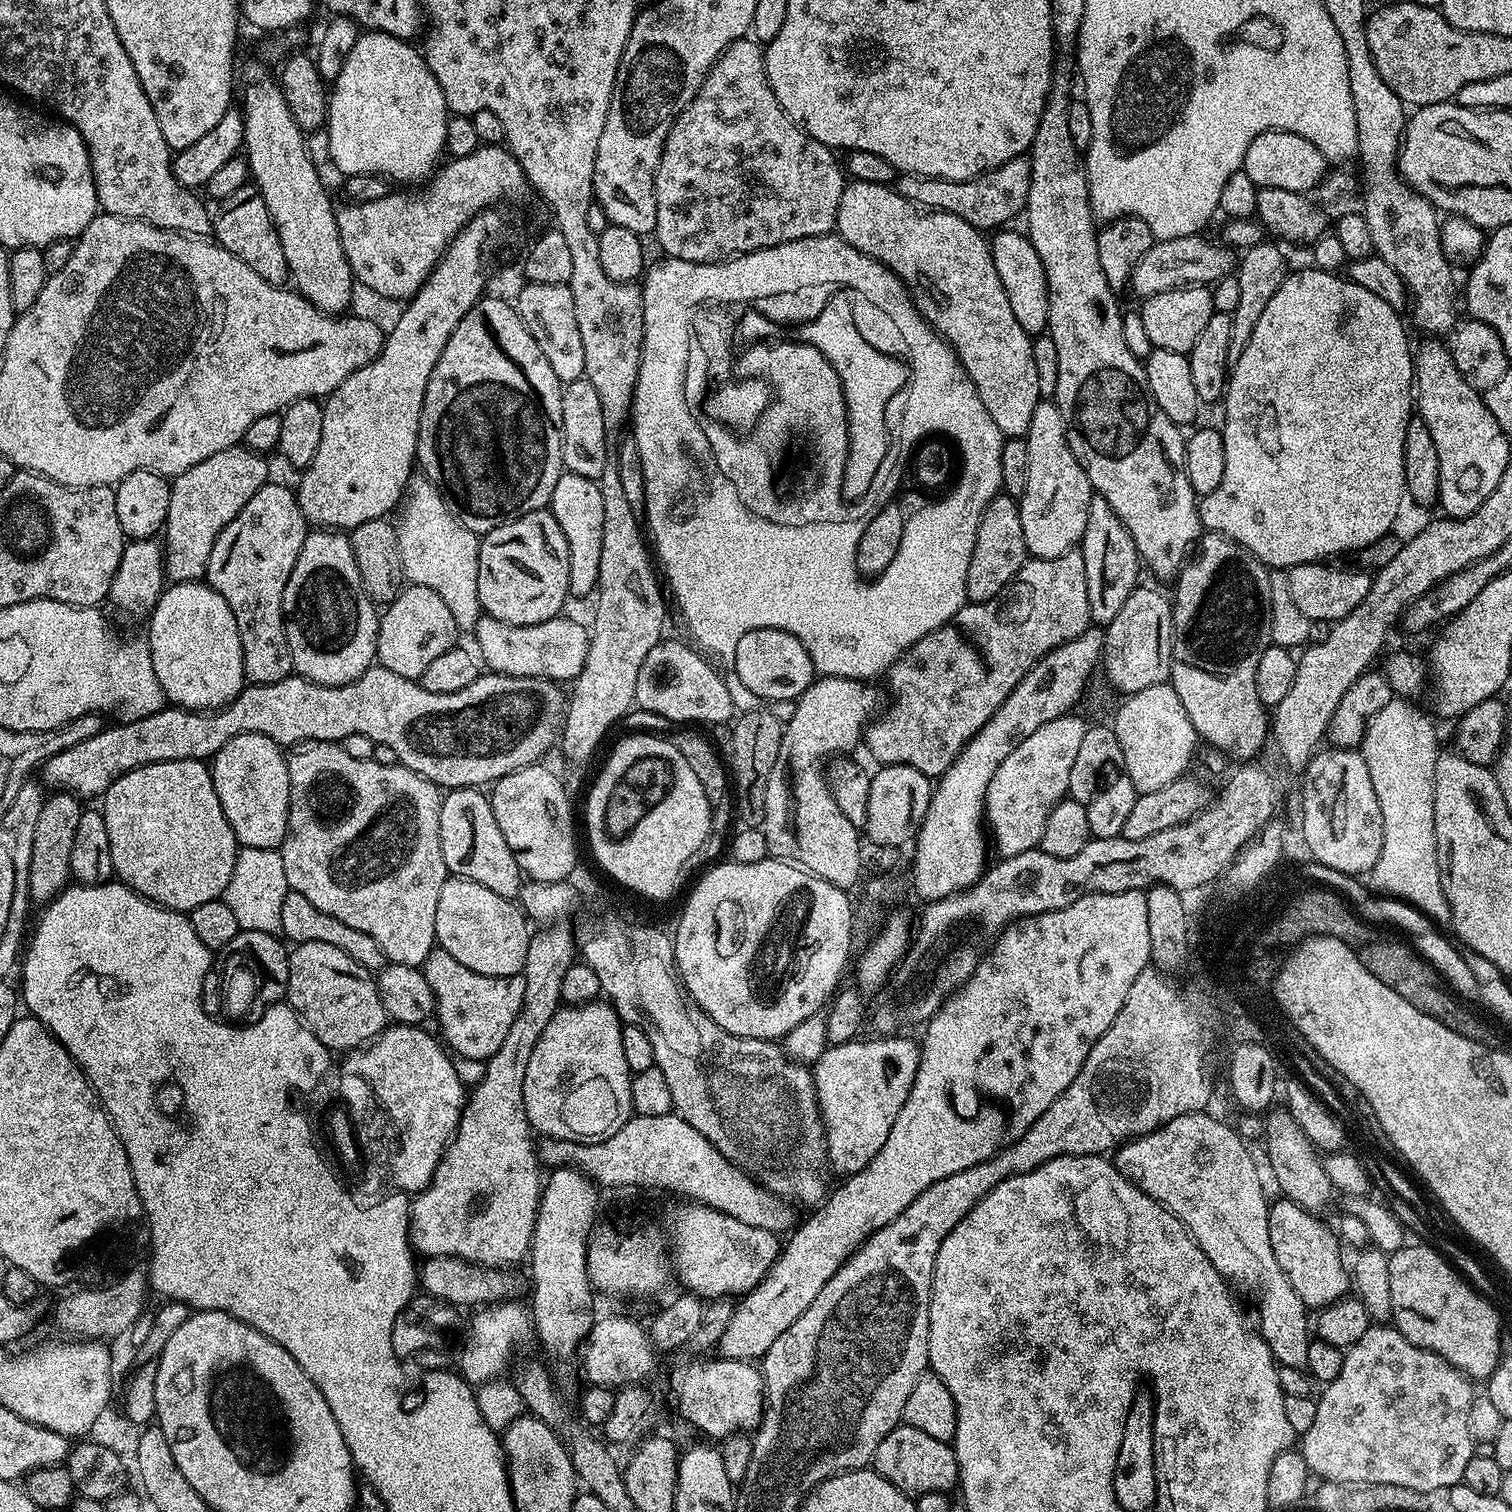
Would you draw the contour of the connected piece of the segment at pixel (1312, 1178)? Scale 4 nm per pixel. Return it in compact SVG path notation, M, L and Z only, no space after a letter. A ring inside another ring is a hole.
M1287 1110L1274 1111L1269 1111L1262 1120L1262 1141L1268 1147L1268 1164L1272 1167L1272 1176L1276 1179L1277 1186L1284 1191L1281 1193L1299 1208L1313 1214L1323 1213L1323 1208L1334 1197L1332 1183L1324 1169L1324 1161L1291 1113Z

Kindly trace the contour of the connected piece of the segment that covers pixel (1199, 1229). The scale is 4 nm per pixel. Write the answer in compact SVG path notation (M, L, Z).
M1203 1111L1191 1112L1187 1116L1176 1117L1166 1124L1161 1124L1152 1132L1129 1139L1115 1149L1114 1163L1131 1183L1143 1190L1150 1199L1163 1204L1181 1220L1189 1234L1196 1239L1197 1246L1214 1266L1214 1270L1218 1270L1225 1281L1252 1288L1257 1302L1260 1303L1258 1331L1267 1342L1277 1365L1285 1364L1307 1369L1310 1312L1300 1301L1298 1294L1294 1294L1294 1286L1290 1286L1286 1274L1282 1274L1282 1266L1278 1266L1278 1258L1274 1258L1274 1250L1270 1250L1270 1200L1264 1197L1264 1188L1260 1185L1260 1172L1248 1153L1247 1143L1239 1139L1232 1140L1229 1144L1224 1140L1218 1141L1217 1144L1212 1141L1212 1136L1220 1132L1220 1124L1208 1115Z

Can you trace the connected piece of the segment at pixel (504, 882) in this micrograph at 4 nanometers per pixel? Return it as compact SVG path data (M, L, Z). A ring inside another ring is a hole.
M453 788L441 799L438 834L442 842L442 858L451 875L463 876L466 880L478 882L478 886L486 886L486 890L494 890L494 894L515 901L526 880L510 846L506 846L506 838L502 838L502 830L498 830L498 822L494 818L491 799L485 793L483 796L480 792L483 791L476 788Z

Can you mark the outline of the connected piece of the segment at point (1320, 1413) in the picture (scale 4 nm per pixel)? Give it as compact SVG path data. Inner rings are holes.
M1370 1326L1366 1330L1366 1334L1362 1334L1362 1338L1358 1338L1358 1342L1354 1342L1354 1346L1345 1351L1342 1370L1338 1374L1338 1378L1334 1378L1334 1382L1327 1384L1323 1389L1324 1393L1318 1396L1314 1422L1310 1426L1310 1430L1306 1430L1302 1434L1304 1445L1299 1445L1298 1451L1306 1458L1309 1473L1320 1475L1323 1480L1329 1477L1335 1477L1337 1480L1350 1480L1350 1474L1354 1474L1354 1472L1358 1478L1364 1478L1364 1476L1368 1478L1370 1476L1368 1468L1376 1466L1376 1468L1372 1468L1372 1470L1376 1470L1376 1478L1378 1479L1378 1476L1388 1478L1396 1486L1406 1486L1410 1490L1422 1490L1429 1494L1435 1494L1439 1488L1441 1490L1450 1489L1463 1481L1466 1474L1466 1462L1470 1462L1470 1458L1474 1455L1472 1387L1474 1387L1473 1381L1463 1372L1450 1366L1450 1362L1446 1362L1438 1354L1411 1344L1395 1326Z

